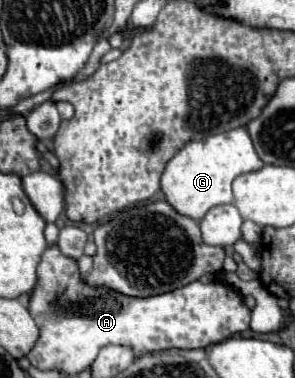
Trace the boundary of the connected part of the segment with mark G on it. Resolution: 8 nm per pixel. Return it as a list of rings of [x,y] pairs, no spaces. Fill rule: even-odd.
[[[241,126],[225,134],[215,134],[203,140],[187,142],[165,168],[165,174],[161,176],[161,190],[165,194],[165,200],[179,214],[189,216],[193,220],[201,220],[209,208],[233,202],[231,182],[239,174],[255,172],[261,166],[263,160],[257,156],[247,128]]]

